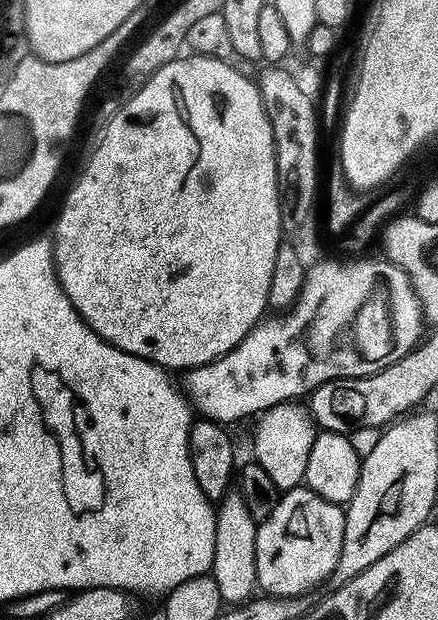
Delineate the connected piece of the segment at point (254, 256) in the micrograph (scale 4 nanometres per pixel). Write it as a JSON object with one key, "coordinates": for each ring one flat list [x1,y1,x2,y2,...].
{"coordinates":[[189,53,163,65,163,69,155,72,142,87,136,88,132,92,133,96,126,103,122,102,117,112,104,124,102,131,105,132,85,172,78,177,77,184,70,189,61,207,61,216,57,219,57,236,51,239,57,280,65,290,65,296,81,314,81,320,100,339,123,349,123,353,143,357,173,373,213,363,235,349,235,345,239,345,239,341,243,341,247,333,251,333,251,329,261,322,269,307,268,290,276,251,283,242,271,121,265,112,256,82,252,78,248,79,243,72,236,71,231,64,210,55]]}

